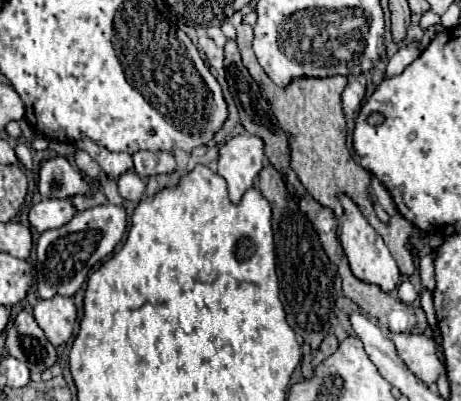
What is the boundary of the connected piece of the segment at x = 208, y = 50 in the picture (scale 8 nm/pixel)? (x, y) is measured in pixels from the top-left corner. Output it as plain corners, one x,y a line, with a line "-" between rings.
199,32
199,46
201,46
201,50
205,52
209,64
211,64
215,70
221,70
221,68
223,68
223,60
225,60
223,48
219,48
205,32

